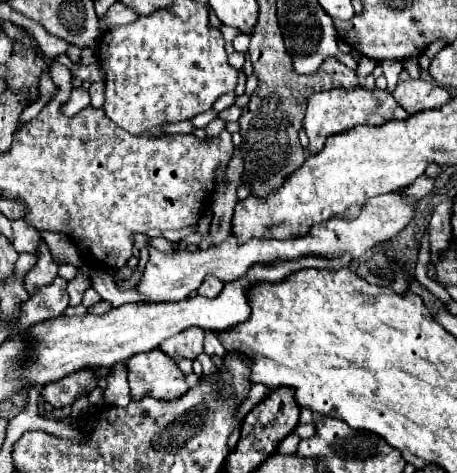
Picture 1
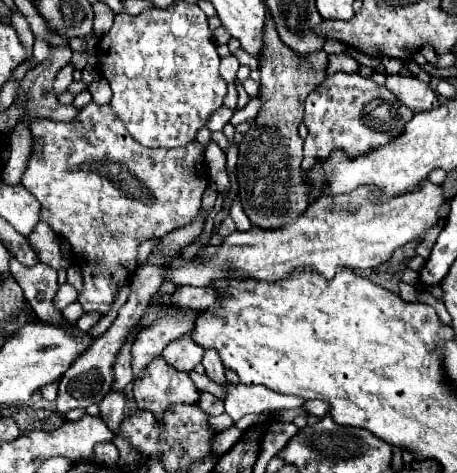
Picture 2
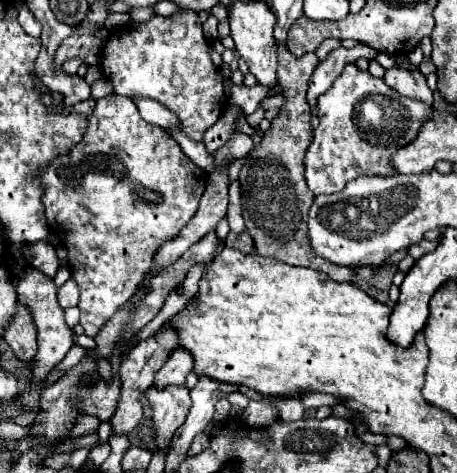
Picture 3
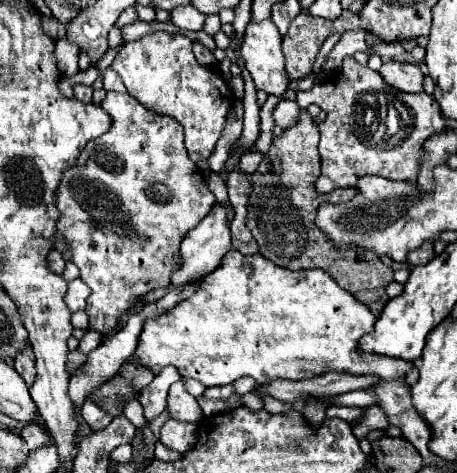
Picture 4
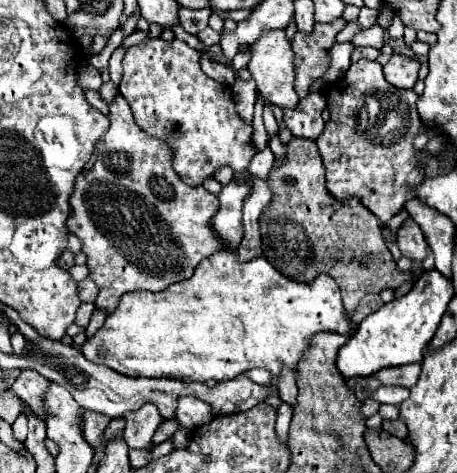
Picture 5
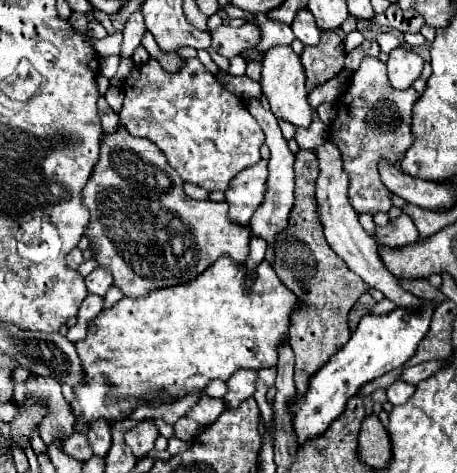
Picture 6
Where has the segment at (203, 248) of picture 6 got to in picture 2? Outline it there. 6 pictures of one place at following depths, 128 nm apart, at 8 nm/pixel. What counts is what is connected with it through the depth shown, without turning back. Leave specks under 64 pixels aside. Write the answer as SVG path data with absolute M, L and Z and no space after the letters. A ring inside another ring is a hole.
M90 102L88 106L84 106L78 116L70 122L52 122L52 120L34 120L30 124L30 132L32 132L32 138L34 138L34 146L32 146L32 152L28 156L28 164L26 164L26 170L22 174L22 186L36 196L36 200L40 202L40 222L48 224L62 240L66 240L70 246L72 246L72 252L76 254L76 260L78 266L82 268L82 274L84 274L84 288L78 296L78 302L82 304L82 308L86 312L94 310L94 312L100 312L100 314L106 314L114 300L114 294L118 290L118 284L124 284L126 280L130 280L136 272L136 248L140 242L144 240L150 240L154 236L162 238L166 236L168 232L174 232L176 228L182 228L184 224L190 224L192 222L192 216L196 216L196 212L200 210L200 200L202 200L202 194L204 190L208 188L210 184L210 176L208 176L208 170L206 170L206 162L204 162L204 146L196 140L192 140L188 146L184 148L146 148L142 144L138 144L124 128L124 124L114 116L110 104L104 104L104 106L98 106L94 102Z

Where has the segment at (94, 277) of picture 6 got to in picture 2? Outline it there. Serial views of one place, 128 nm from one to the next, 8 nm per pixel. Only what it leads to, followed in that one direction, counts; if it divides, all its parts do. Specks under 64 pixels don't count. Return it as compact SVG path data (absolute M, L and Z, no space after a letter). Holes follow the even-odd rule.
M62 284L52 302L54 302L56 310L64 310L68 304L72 304L76 300L78 300L78 292L74 292L74 288L70 284Z

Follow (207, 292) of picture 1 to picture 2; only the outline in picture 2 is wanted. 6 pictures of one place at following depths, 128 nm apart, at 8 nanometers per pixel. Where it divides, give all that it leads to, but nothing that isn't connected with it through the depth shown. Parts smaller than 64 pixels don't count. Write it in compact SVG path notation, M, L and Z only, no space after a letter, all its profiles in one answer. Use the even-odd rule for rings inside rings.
M181 286L174 292L172 304L180 306L180 308L192 308L192 310L200 310L200 308L210 308L218 298L218 292L212 286Z

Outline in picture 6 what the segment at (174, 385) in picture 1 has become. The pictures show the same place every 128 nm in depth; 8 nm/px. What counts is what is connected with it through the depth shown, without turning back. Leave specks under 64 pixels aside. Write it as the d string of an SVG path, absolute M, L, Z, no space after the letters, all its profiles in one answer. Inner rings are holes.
M202 394L202 398L194 404L194 408L188 410L188 418L192 418L194 422L198 422L200 426L206 426L206 424L212 424L222 412L224 412L224 402L218 400L218 398L210 398L206 394Z

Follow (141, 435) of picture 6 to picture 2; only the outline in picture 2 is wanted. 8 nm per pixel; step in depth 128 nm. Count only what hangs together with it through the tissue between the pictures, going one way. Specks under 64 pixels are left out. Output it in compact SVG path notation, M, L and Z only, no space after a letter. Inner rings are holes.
M194 330L186 332L180 340L172 340L172 344L168 344L168 348L164 348L162 352L166 362L182 372L194 370L194 366L200 364L204 356L204 348L200 348L200 344L192 340L192 332Z

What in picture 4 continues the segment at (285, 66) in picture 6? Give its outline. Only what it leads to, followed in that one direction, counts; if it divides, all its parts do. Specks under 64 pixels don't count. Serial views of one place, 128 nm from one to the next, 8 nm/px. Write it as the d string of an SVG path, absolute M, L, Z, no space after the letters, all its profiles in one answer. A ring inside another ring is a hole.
M250 20L246 30L244 30L244 38L240 44L240 56L244 58L244 66L246 70L252 74L256 90L268 92L268 94L276 94L282 96L286 92L288 86L288 72L284 68L284 56L282 56L282 36L278 34L276 24L272 24L272 20Z

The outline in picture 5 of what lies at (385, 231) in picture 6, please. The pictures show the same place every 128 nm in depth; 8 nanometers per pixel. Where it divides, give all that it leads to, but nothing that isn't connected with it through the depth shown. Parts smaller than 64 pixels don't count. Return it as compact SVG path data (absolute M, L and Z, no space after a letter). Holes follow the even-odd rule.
M408 218L402 228L398 230L398 248L402 252L402 256L414 260L414 262L422 262L428 256L428 242L420 230L420 226Z

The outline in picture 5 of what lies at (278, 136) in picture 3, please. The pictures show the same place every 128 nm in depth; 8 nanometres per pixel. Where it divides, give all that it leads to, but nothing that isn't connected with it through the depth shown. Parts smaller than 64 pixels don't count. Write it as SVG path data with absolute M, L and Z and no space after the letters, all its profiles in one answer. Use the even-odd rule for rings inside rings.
M294 136L286 144L284 164L274 164L268 174L268 188L272 192L270 204L260 214L260 232L262 232L262 250L268 262L282 272L284 276L296 282L310 282L320 272L328 272L342 292L346 316L352 316L358 302L368 292L380 292L384 288L398 288L402 282L410 278L408 272L400 272L394 264L390 250L386 248L380 220L360 204L360 200L336 200L324 186L324 166L320 150L316 148L314 140Z

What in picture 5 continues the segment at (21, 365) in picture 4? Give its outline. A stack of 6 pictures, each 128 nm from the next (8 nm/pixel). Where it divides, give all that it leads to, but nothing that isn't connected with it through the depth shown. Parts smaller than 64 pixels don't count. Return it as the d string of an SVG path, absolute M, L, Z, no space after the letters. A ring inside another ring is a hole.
M22 370L16 382L12 384L12 390L26 402L30 408L44 418L44 404L42 404L42 394L48 388L48 380L40 376L36 370Z

